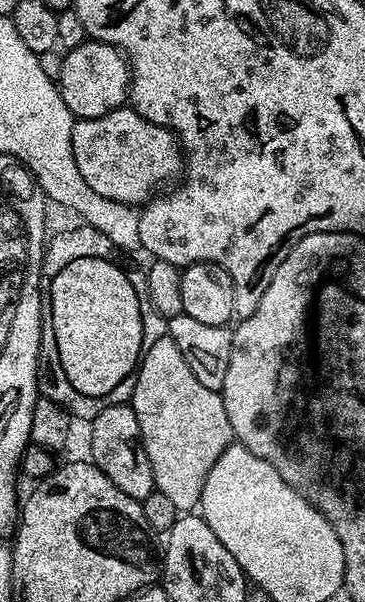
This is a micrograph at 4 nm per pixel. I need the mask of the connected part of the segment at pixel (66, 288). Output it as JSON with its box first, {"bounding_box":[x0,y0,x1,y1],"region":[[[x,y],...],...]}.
{"bounding_box":[48,258,144,396],"region":[[[77,258],[48,284],[54,323],[52,339],[58,347],[56,360],[66,380],[82,396],[117,393],[126,375],[128,380],[137,369],[144,351],[143,301],[138,299],[134,280],[126,277],[113,262],[110,258]]]}

